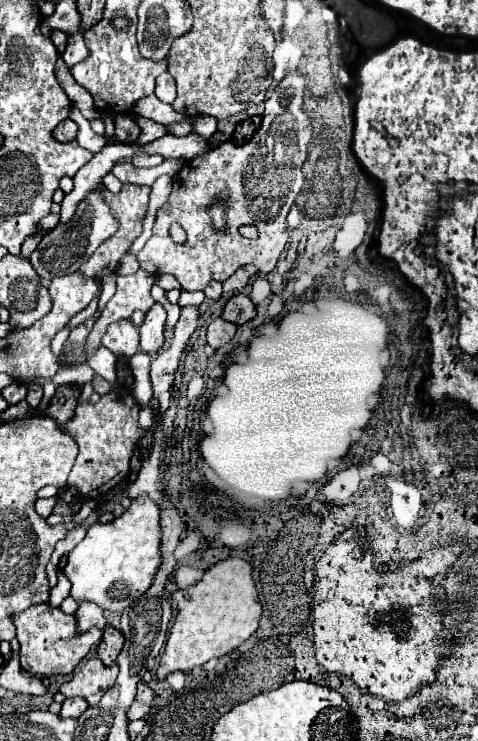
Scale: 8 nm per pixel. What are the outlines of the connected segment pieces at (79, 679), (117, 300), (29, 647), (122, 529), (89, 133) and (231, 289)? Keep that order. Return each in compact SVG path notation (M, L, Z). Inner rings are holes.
M90 657L82 667L78 667L78 671L74 671L72 679L60 687L60 693L64 697L82 697L90 707L96 707L108 687L116 683L116 677L118 663L104 665L98 657Z
M140 269L134 275L116 275L116 293L106 303L106 309L102 311L100 319L94 323L88 341L86 341L86 353L92 353L100 347L100 339L106 331L106 327L112 321L128 319L132 311L148 311L154 305L154 299L150 295L150 287L154 285L154 275L148 275L144 269Z
M46 603L32 605L26 611L18 613L14 617L14 625L20 641L20 665L30 675L64 675L74 671L80 659L102 637L100 629L90 629L84 635L76 635L74 615L66 615L56 607L48 607Z
M150 497L132 501L124 515L112 523L94 523L78 547L72 549L64 567L64 575L72 583L70 595L74 601L92 601L106 611L130 607L150 587L160 565L160 537L160 511Z
M72 107L72 111L70 111L70 117L78 123L78 127L80 127L80 131L78 131L78 137L76 137L76 141L84 147L84 149L88 149L88 151L92 151L92 153L98 153L104 145L106 145L106 141L104 141L104 137L102 135L96 135L94 131L92 131L92 127L90 127L90 123L82 117L82 113L76 109L76 107Z
M248 265L248 267L242 267L240 271L236 271L230 279L226 279L222 285L224 285L224 293L236 293L236 291L242 291L244 285L250 281L252 275L256 275L258 269Z

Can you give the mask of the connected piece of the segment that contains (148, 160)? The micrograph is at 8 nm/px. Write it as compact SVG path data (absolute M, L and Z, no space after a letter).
M138 153L138 155L134 155L132 157L132 163L136 165L136 167L156 167L156 165L160 165L164 159L160 157L160 155L144 155L144 153Z

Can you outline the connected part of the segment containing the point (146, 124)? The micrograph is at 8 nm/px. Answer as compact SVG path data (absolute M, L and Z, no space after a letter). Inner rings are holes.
M134 114L134 118L141 129L141 133L138 141L131 144L144 145L154 139L164 136L167 133L167 128L160 123L156 123L155 121L141 117L137 114Z

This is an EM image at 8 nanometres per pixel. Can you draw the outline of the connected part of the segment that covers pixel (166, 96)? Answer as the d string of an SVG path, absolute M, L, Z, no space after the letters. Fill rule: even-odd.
M162 73L162 75L156 79L154 95L156 95L162 103L172 103L172 101L176 99L176 85L174 85L174 79L172 79L170 73Z

